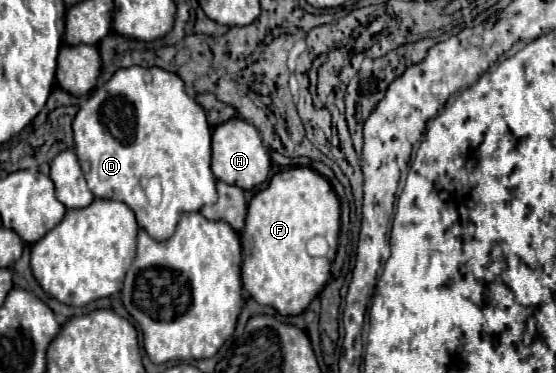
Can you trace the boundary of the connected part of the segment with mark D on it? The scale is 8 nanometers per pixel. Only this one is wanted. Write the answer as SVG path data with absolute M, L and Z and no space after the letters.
M128 67L128 69L118 69L110 81L106 81L102 87L98 87L90 99L80 107L76 119L74 119L74 151L80 159L80 165L82 165L82 171L86 175L86 181L88 181L88 187L90 191L100 197L100 199L112 199L112 201L122 201L126 203L134 215L136 215L136 221L138 225L150 235L154 237L156 241L166 241L168 237L172 237L174 229L176 229L176 219L182 215L182 213L196 213L200 211L204 205L212 205L218 195L216 195L216 177L212 175L210 171L210 127L208 127L208 121L206 121L206 115L202 111L202 107L186 93L184 89L184 81L174 75L174 73L168 73L160 67L150 67L150 69L144 69L144 67Z

